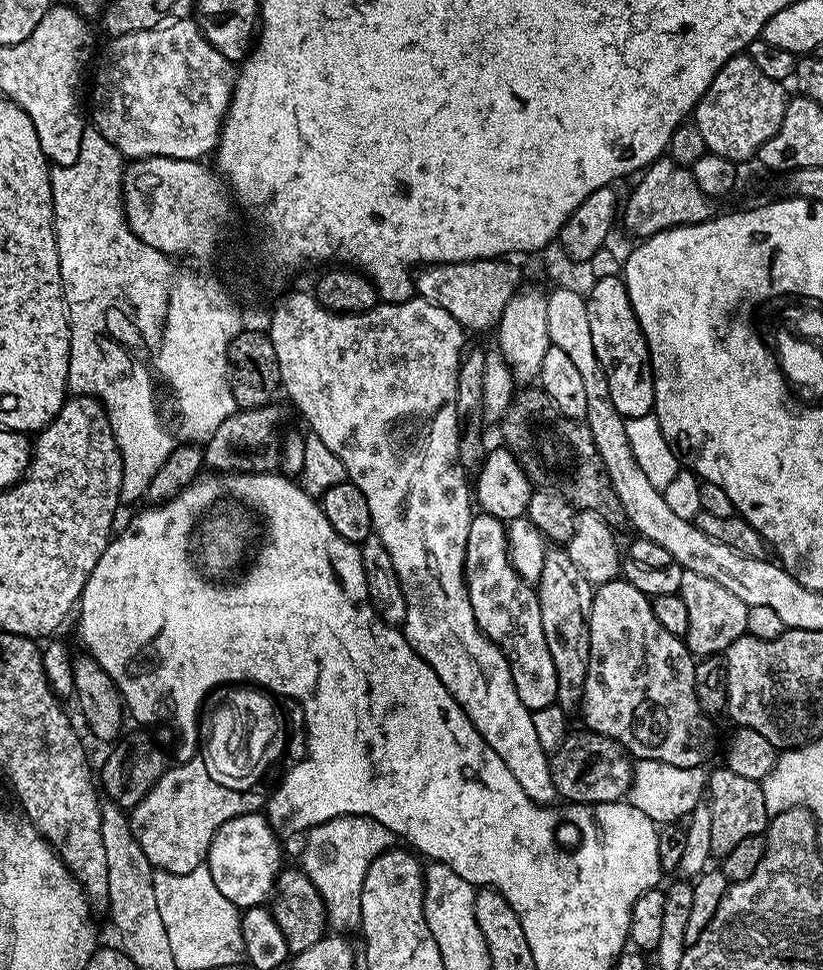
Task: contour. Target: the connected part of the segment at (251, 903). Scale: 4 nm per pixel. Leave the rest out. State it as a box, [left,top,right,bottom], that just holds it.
[206,810,282,910]

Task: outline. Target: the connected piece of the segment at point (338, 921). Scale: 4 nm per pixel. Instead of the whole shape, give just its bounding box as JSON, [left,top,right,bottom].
[299,816,393,934]

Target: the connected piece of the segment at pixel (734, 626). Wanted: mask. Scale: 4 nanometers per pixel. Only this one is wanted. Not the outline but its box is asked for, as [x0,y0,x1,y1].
[678,572,748,658]

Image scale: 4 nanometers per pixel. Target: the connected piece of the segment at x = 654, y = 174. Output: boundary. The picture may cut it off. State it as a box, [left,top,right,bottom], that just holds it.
[622,158,717,238]

